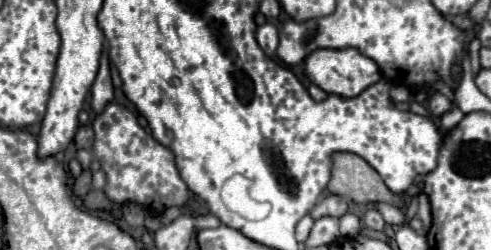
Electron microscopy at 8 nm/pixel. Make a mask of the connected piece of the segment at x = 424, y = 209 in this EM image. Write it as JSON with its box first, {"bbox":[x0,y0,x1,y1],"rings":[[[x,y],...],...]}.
{"bbox":[417,192,432,233],"rings":[[[421,192],[418,196],[418,201],[419,205],[417,210],[417,217],[423,222],[425,233],[427,233],[431,227],[432,222],[432,213],[429,198],[424,192]]]}

